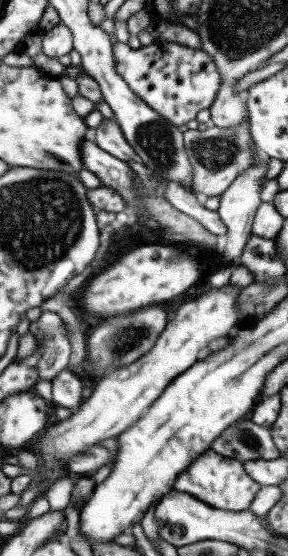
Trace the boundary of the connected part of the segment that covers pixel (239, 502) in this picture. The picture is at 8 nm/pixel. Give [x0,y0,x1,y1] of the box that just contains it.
[174,450,262,512]

